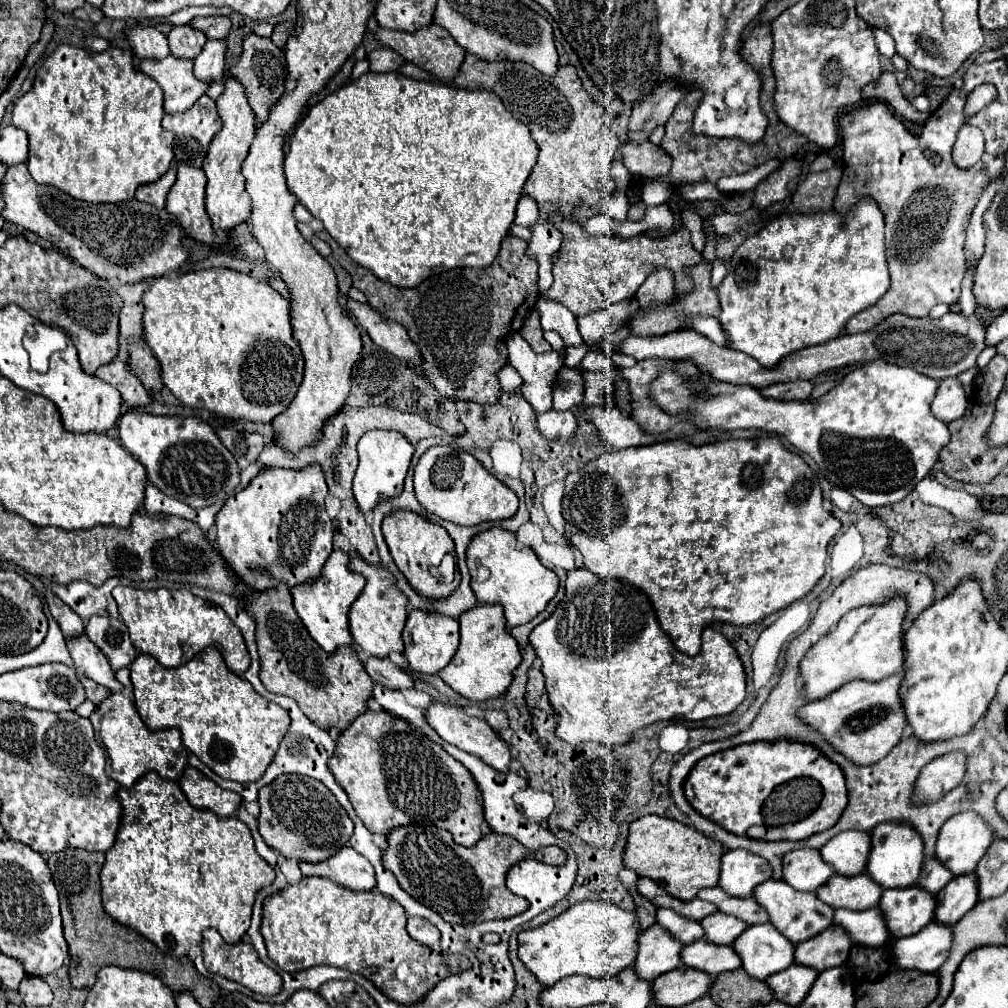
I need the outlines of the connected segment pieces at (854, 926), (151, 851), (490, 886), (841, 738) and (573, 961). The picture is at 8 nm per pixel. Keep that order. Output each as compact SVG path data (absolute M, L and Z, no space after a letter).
M872 907L866 911L850 911L850 909L838 909L834 915L834 923L844 925L844 929L850 933L852 941L864 947L876 947L884 945L888 941L888 925L884 919L884 913L880 913L880 907Z
M146 773L144 777L140 777L140 781L136 781L136 785L132 789L120 789L118 791L118 797L120 797L120 803L122 803L122 809L124 809L124 815L122 815L122 821L120 821L120 829L118 829L118 835L116 835L116 841L114 845L106 851L106 863L100 871L100 881L102 881L102 901L104 901L104 911L108 915L112 915L114 921L118 921L120 925L124 927L130 927L134 931L138 931L142 937L146 937L148 941L156 943L164 953L168 955L174 955L174 957L184 957L188 955L188 949L192 945L200 945L202 941L202 931L208 929L208 927L214 927L222 939L226 943L232 943L236 945L248 931L250 927L250 917L252 917L252 905L254 905L254 899L256 899L256 893L268 885L272 885L274 881L274 869L256 853L254 849L254 841L252 841L252 835L250 835L250 829L238 819L238 817L228 817L228 819L222 819L222 817L216 817L214 813L210 811L204 811L204 809L196 809L188 803L188 799L184 797L182 789L178 783L174 781L168 781L168 779L162 779L158 773Z
M406 825L388 835L384 867L394 873L400 887L408 891L408 895L440 913L444 921L454 925L472 925L492 919L508 919L530 907L524 897L518 897L506 889L508 869L526 857L536 861L564 861L564 851L558 847L528 851L516 839L498 833L482 837L472 847L462 847L456 845L452 833L444 829Z
M902 671L886 677L884 681L848 681L824 697L824 701L810 701L800 709L800 717L818 729L838 751L858 765L878 763L884 755L900 743L900 737L908 725L904 717L904 707L900 701L900 681Z
M592 899L576 903L560 913L556 919L522 931L518 935L518 953L524 965L536 975L536 979L552 987L562 977L586 975L586 977L610 977L630 967L636 959L636 937L640 925L636 911L626 911L608 899Z

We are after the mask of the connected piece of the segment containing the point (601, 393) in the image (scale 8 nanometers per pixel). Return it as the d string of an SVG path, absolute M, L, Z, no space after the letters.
M582 369L582 379L584 379L584 407L590 405L605 405L609 400L607 395L611 395L615 390L614 383L608 381L604 371L586 371Z

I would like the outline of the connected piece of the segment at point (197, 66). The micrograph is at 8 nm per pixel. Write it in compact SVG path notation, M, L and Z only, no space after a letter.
M206 41L198 57L194 59L194 75L200 81L212 83L222 81L224 67L226 67L226 43L220 41Z

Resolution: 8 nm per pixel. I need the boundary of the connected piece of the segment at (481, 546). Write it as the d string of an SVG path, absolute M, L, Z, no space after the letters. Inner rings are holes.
M492 527L472 537L472 545L468 545L466 551L466 563L472 575L470 585L478 597L478 603L500 603L504 607L508 627L528 623L544 611L548 601L556 595L560 583L558 575L546 569L530 547L520 545L516 535L502 527ZM478 563L488 571L486 579L478 579Z

